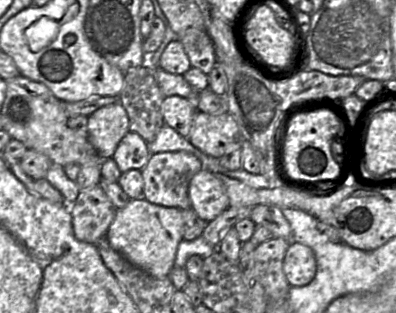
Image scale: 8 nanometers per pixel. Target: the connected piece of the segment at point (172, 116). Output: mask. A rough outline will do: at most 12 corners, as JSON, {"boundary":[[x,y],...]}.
{"boundary":[[167,96],[164,124],[187,138],[197,112],[194,99]]}

